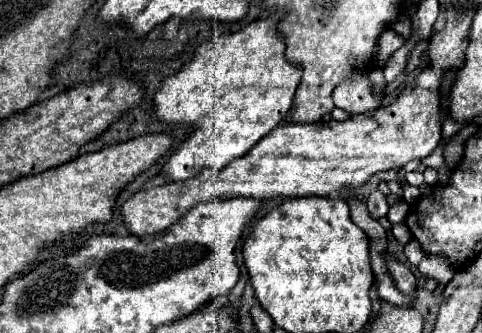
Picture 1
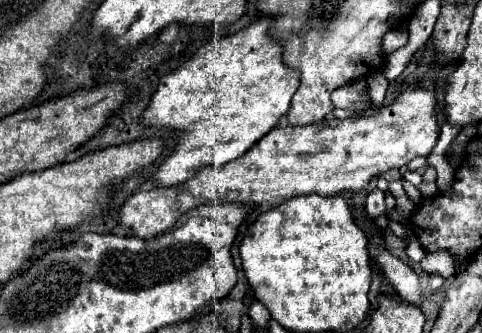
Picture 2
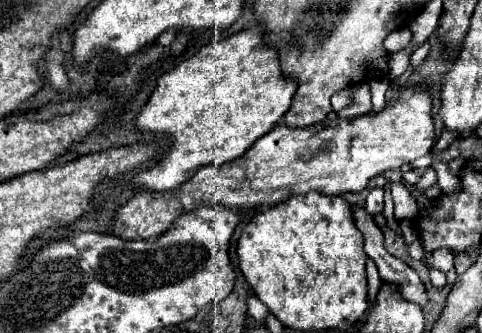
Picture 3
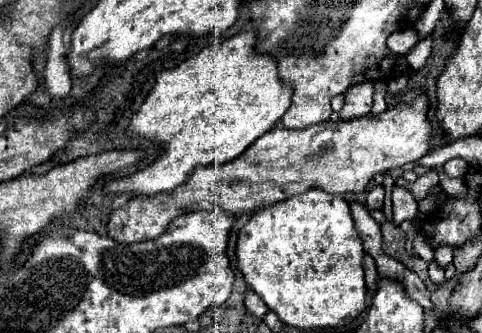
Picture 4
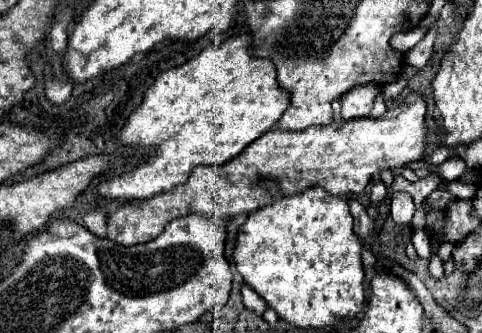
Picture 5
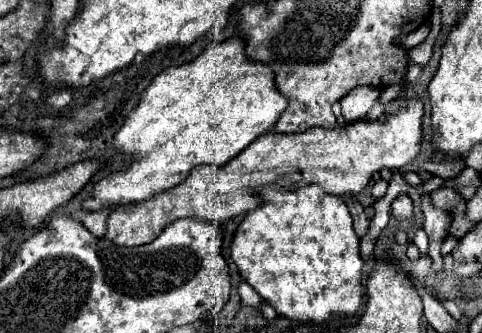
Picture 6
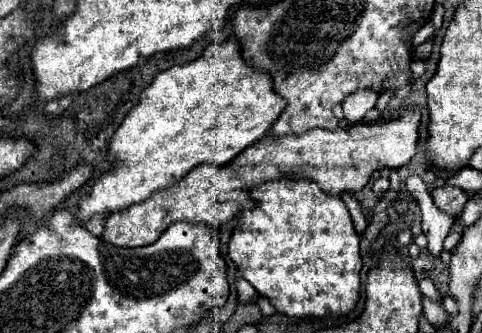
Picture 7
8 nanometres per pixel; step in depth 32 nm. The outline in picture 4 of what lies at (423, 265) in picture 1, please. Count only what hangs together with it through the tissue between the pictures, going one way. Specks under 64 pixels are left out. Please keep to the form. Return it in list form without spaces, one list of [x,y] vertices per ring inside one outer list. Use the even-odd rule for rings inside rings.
[[[440,246],[434,250],[434,262],[446,270],[450,264],[452,264],[452,248],[450,246]]]

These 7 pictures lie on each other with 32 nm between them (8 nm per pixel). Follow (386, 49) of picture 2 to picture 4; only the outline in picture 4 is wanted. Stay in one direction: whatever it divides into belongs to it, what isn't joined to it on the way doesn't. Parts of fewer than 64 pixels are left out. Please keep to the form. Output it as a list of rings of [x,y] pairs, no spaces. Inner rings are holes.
[[[406,28],[406,30],[400,30],[400,32],[392,32],[386,40],[386,46],[392,50],[392,52],[398,52],[398,54],[406,54],[414,44],[418,42],[418,36],[412,28]]]

